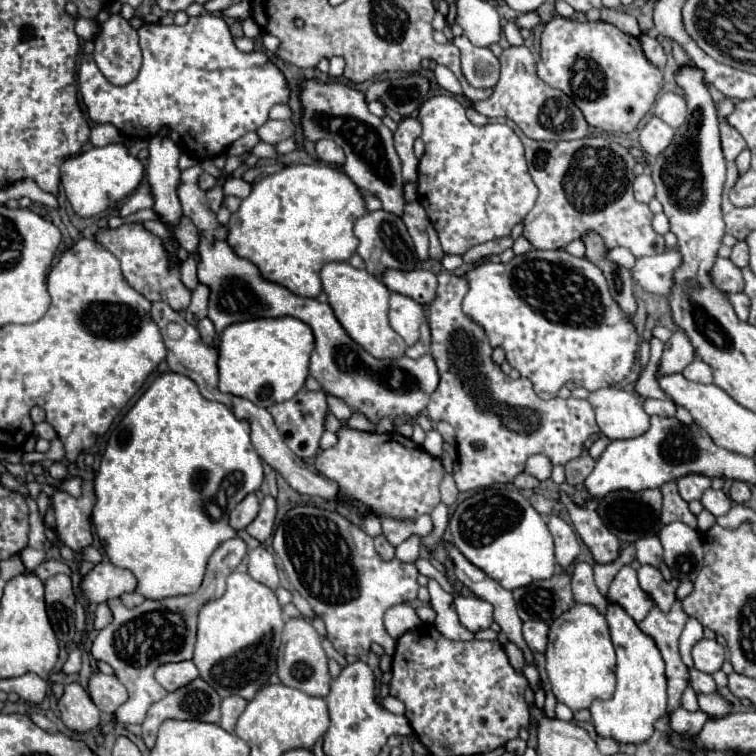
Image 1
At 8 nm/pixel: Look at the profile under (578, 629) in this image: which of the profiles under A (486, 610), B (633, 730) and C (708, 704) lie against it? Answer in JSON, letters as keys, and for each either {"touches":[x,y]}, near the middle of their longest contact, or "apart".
{"A":"apart","B":{"touches":[615,664]},"C":"apart"}

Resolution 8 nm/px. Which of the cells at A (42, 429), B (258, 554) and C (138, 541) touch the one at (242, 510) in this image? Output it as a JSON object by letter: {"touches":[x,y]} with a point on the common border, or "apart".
{"A":"apart","B":"apart","C":{"touches":[231,511]}}

